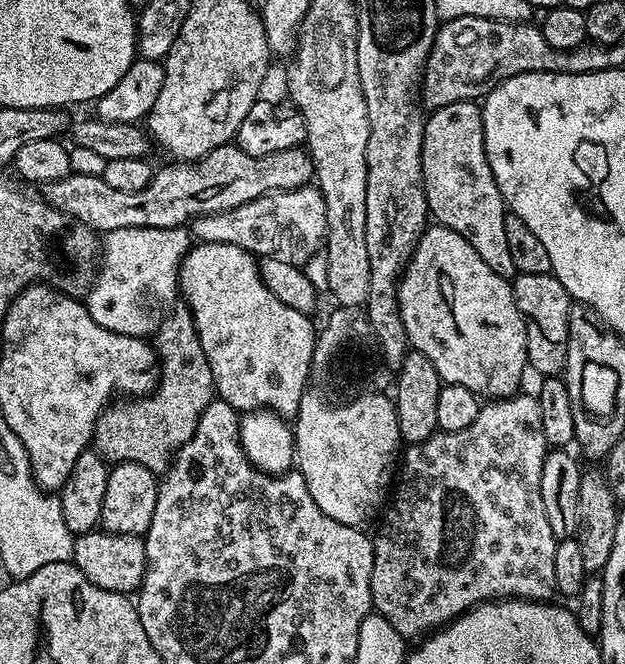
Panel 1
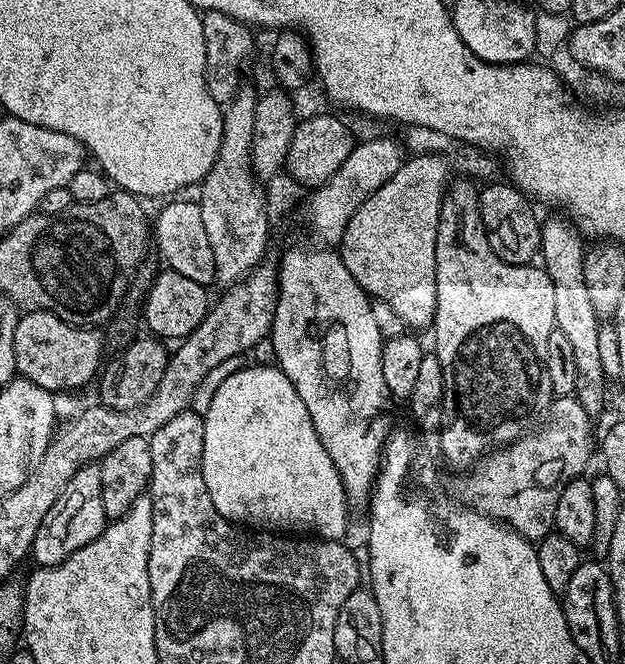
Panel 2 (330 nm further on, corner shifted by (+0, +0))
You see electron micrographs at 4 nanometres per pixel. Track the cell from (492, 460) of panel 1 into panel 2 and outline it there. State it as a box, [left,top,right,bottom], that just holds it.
[468,395,593,542]

